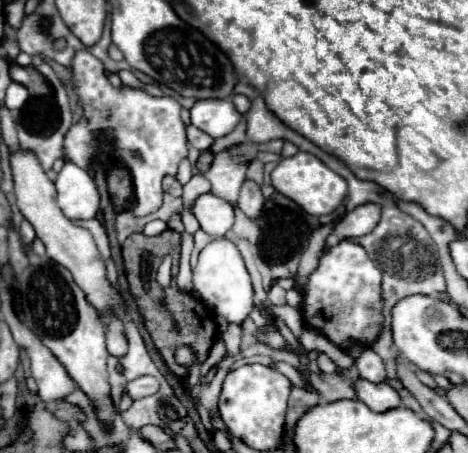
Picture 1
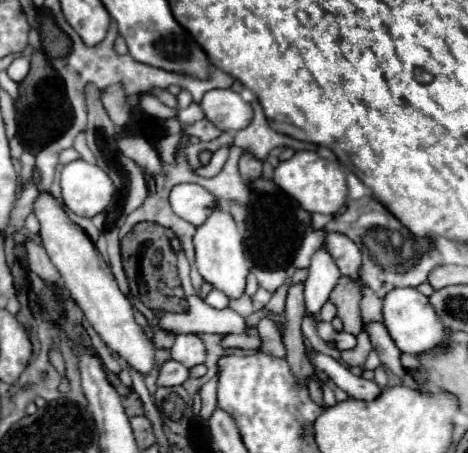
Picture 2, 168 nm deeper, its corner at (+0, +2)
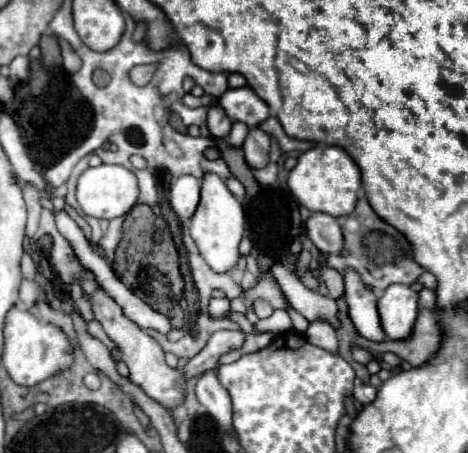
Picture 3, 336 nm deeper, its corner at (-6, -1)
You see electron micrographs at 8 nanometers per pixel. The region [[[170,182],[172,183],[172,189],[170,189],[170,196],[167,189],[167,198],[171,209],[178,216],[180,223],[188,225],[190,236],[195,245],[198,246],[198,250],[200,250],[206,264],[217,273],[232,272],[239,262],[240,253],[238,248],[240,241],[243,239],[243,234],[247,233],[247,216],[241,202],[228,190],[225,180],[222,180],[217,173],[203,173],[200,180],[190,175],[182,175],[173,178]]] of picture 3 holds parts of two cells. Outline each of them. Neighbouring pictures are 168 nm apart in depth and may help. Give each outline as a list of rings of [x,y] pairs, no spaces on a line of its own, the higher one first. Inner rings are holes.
[[[203,173],[200,178],[200,202],[192,218],[187,223],[189,233],[206,264],[214,272],[232,272],[239,262],[238,251],[246,229],[247,216],[241,202],[232,194],[217,173]]]
[[[190,175],[173,178],[170,196],[167,189],[167,198],[171,209],[182,224],[187,224],[196,212],[200,202],[200,180]]]

